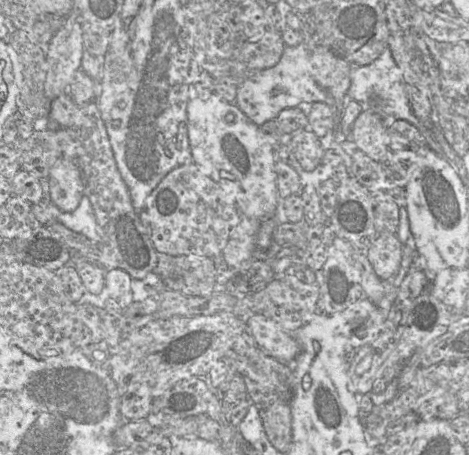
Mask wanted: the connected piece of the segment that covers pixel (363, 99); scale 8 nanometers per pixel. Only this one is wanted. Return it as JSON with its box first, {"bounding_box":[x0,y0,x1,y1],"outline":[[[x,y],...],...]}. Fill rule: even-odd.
{"bounding_box":[338,48,419,138],"outline":[[[386,48],[371,64],[352,66],[351,85],[347,92],[347,101],[342,113],[338,114],[338,125],[341,131],[350,138],[352,126],[365,107],[377,108],[378,112],[397,119],[406,120],[419,129],[419,120],[414,115],[406,95],[406,86],[401,70],[395,63],[392,54]]]}

